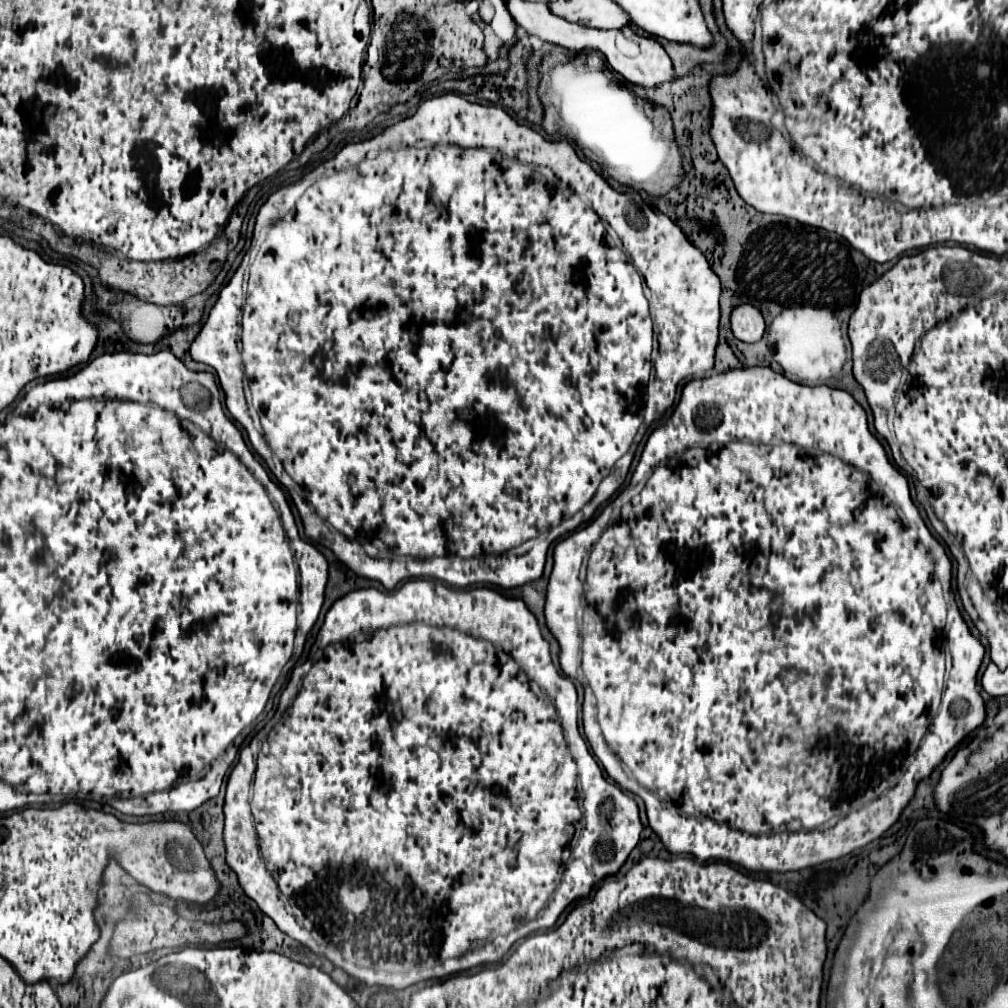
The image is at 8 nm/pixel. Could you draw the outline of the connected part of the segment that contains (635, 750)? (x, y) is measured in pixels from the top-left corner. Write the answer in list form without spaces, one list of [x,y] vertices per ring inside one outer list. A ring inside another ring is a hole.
[[[739,367],[705,379],[693,379],[683,387],[673,415],[649,435],[631,483],[621,494],[626,497],[619,495],[599,517],[555,545],[555,563],[545,601],[545,623],[559,643],[561,671],[585,687],[583,729],[607,775],[643,799],[645,809],[649,809],[649,827],[659,835],[669,853],[691,853],[697,861],[723,861],[747,871],[787,873],[845,857],[879,839],[915,797],[917,783],[929,777],[953,747],[983,725],[985,703],[977,691],[977,671],[985,647],[971,635],[959,609],[953,607],[950,558],[923,519],[919,521],[921,515],[909,497],[907,479],[889,463],[883,445],[871,435],[863,407],[843,389],[827,385],[805,387],[769,367]],[[869,479],[879,485],[879,493],[869,485]],[[586,554],[589,563],[582,583],[579,573]],[[841,805],[849,805],[849,817],[845,819],[841,819]],[[833,817],[839,817],[833,827],[821,827],[821,821]]]

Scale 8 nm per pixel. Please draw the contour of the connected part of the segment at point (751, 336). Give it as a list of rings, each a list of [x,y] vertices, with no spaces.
[[[737,305],[737,309],[731,313],[731,331],[739,341],[759,341],[765,333],[765,321],[759,309],[753,309],[753,305]]]

